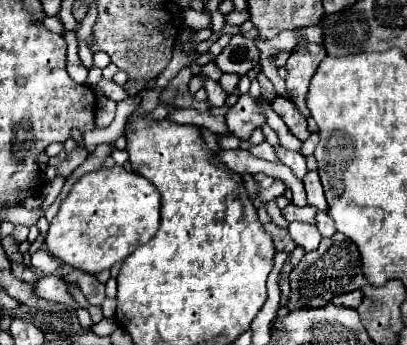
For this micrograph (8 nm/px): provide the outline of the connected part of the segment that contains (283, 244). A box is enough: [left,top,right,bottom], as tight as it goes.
[265,223,295,251]

